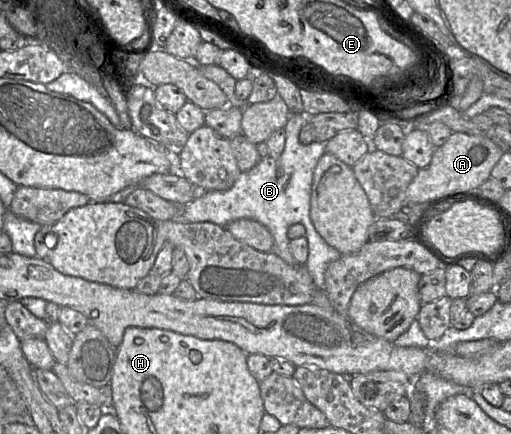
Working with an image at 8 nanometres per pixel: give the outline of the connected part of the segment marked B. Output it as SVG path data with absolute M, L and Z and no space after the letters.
M305 111L301 113L293 113L289 115L285 129L285 147L282 154L278 158L267 156L261 160L249 171L241 172L234 185L225 191L200 191L197 196L188 204L180 206L178 218L175 220L184 223L196 222L211 222L221 227L226 227L230 222L237 219L252 219L264 225L273 237L273 250L276 255L283 259L286 263L292 265L297 264L291 254L289 248L290 239L288 238L288 229L291 225L300 223L305 227L305 237L308 242L308 258L304 264L310 273L317 291L312 303L325 309L332 309L332 304L324 291L324 275L328 265L340 258L341 254L335 248L329 246L325 240L316 231L310 219L310 199L311 188L313 182L314 169L326 152L326 142L312 142L304 145L299 141L299 134L301 129L309 122L311 122L310 115Z

